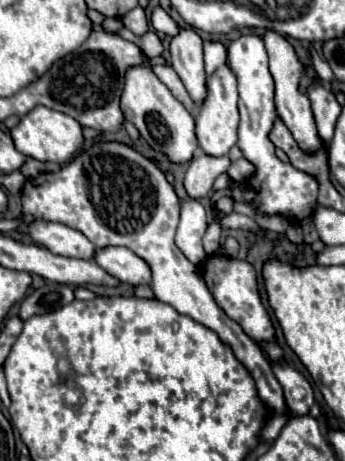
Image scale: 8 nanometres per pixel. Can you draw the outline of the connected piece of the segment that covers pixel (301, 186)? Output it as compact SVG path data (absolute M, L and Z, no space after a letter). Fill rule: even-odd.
M244 35L228 47L228 65L238 79L238 109L240 109L240 125L238 125L238 147L242 155L256 167L254 175L244 181L244 187L254 191L254 209L258 215L282 215L294 217L302 221L312 215L318 197L318 183L304 171L292 167L292 163L282 163L274 153L274 143L270 141L270 131L274 127L276 105L274 105L274 79L268 69L268 55L262 37Z

